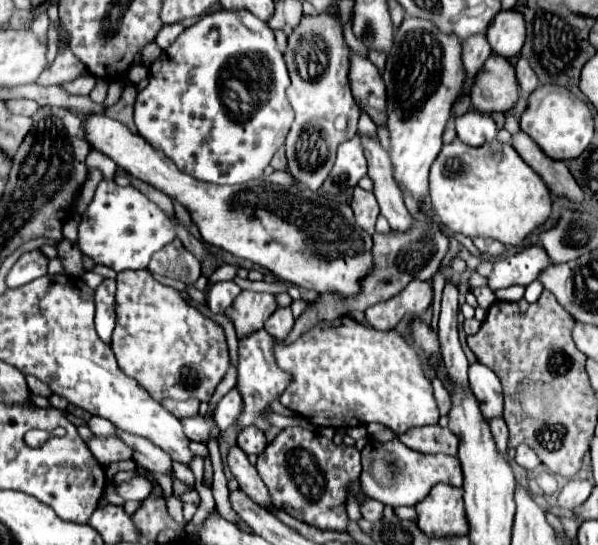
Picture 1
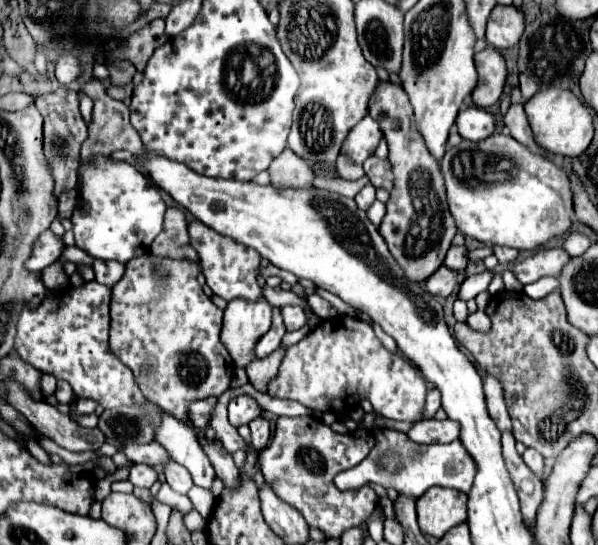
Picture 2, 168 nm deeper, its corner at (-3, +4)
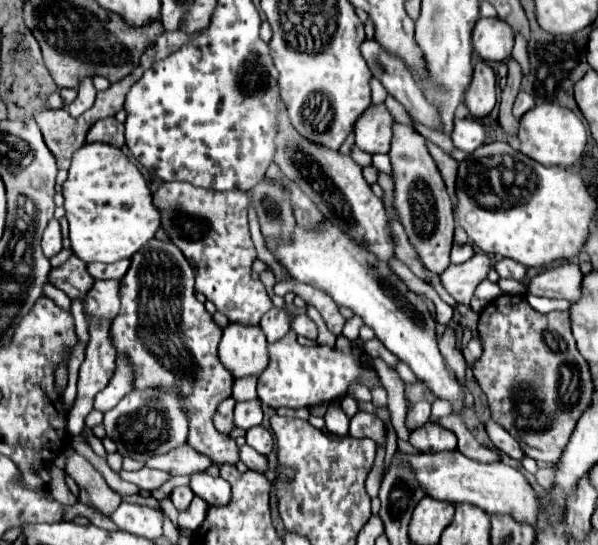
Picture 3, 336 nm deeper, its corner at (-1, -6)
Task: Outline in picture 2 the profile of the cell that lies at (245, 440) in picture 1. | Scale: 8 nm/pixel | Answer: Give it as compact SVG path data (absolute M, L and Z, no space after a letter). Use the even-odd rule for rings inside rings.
M260 416L260 418L252 420L248 426L250 426L250 430L252 430L252 446L260 452L260 450L268 444L268 440L270 440L270 426L268 426L268 420Z

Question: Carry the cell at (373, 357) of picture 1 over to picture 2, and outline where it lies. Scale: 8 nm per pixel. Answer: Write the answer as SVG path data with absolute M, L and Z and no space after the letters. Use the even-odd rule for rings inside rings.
M336 316L332 320L324 320L322 324L318 324L298 344L286 348L276 378L268 382L268 394L274 398L296 400L314 412L325 413L331 410L335 414L347 413L353 409L350 407L355 407L367 399L374 406L374 410L386 418L416 422L422 418L422 408L426 400L426 380L418 372L418 368L400 352L390 354L380 344L368 322L350 316Z

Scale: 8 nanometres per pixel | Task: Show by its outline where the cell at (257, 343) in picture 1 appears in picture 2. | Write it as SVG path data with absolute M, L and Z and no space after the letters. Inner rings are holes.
M276 310L276 316L272 320L272 328L256 344L256 356L258 358L264 358L264 356L272 354L280 346L280 340L284 336L284 332L286 332L286 326L284 326L284 322L280 318L280 310Z

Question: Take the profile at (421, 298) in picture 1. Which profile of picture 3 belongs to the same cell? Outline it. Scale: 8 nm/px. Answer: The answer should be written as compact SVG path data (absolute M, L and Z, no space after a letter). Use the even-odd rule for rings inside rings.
M476 252L466 264L450 264L440 274L440 282L456 302L470 304L476 286L486 278L488 270L490 258L484 252Z

